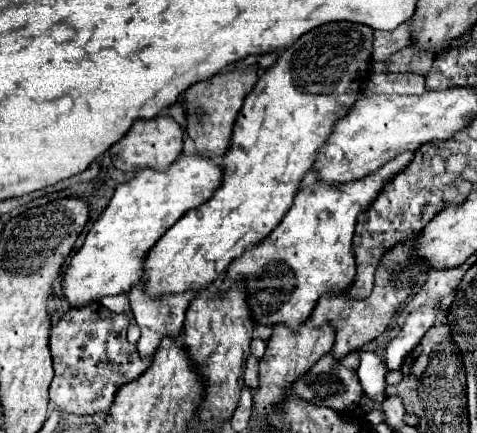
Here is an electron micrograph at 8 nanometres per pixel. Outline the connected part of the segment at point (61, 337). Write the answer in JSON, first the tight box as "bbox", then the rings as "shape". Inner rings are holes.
{"bbox":[49,304,151,416],"shape":[[[89,304],[85,308],[71,308],[51,328],[49,348],[55,378],[49,388],[49,398],[59,410],[75,416],[105,412],[115,392],[123,384],[137,380],[149,368],[151,358],[141,358],[137,346],[127,342],[127,326],[131,320],[131,314],[113,314],[101,304]]]}

